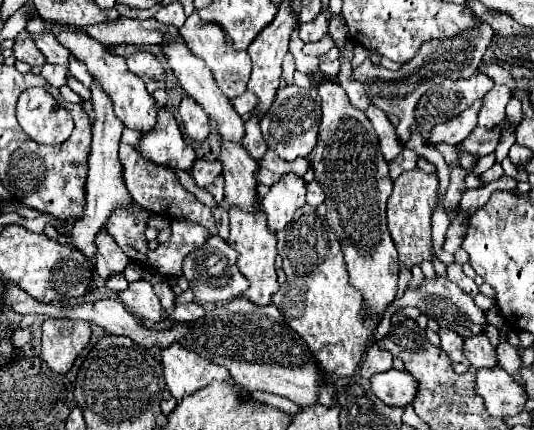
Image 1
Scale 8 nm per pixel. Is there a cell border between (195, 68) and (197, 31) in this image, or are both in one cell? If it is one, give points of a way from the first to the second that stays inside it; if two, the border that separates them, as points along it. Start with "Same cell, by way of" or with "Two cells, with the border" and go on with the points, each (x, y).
Two cells, with the border (180, 38), (183, 38), (191, 53), (202, 59), (205, 65), (211, 69), (213, 77), (223, 95), (232, 100)

